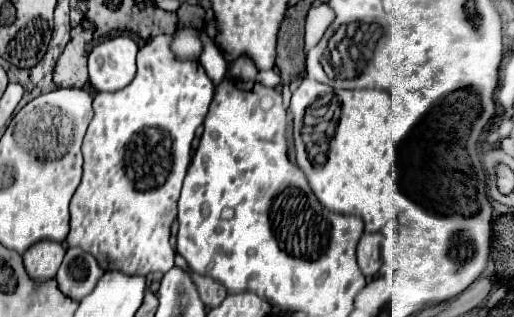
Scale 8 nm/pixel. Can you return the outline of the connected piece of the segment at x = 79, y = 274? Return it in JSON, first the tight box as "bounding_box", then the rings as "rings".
{"bounding_box":[57,249,103,299],"rings":[[[67,249],[67,255],[57,271],[57,283],[59,289],[71,297],[71,299],[83,299],[93,291],[97,281],[101,279],[103,269],[97,265],[95,257],[91,253],[85,253],[83,249]]]}

